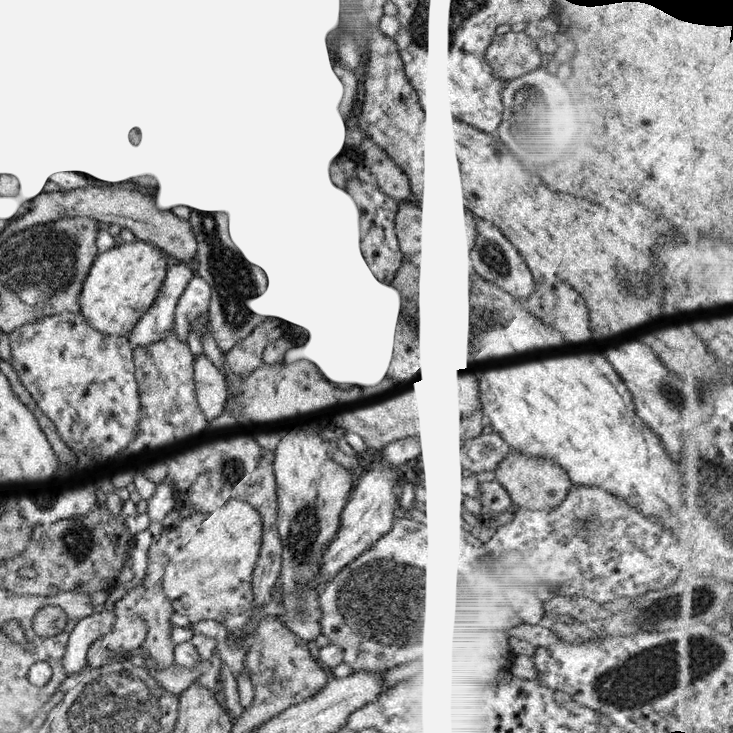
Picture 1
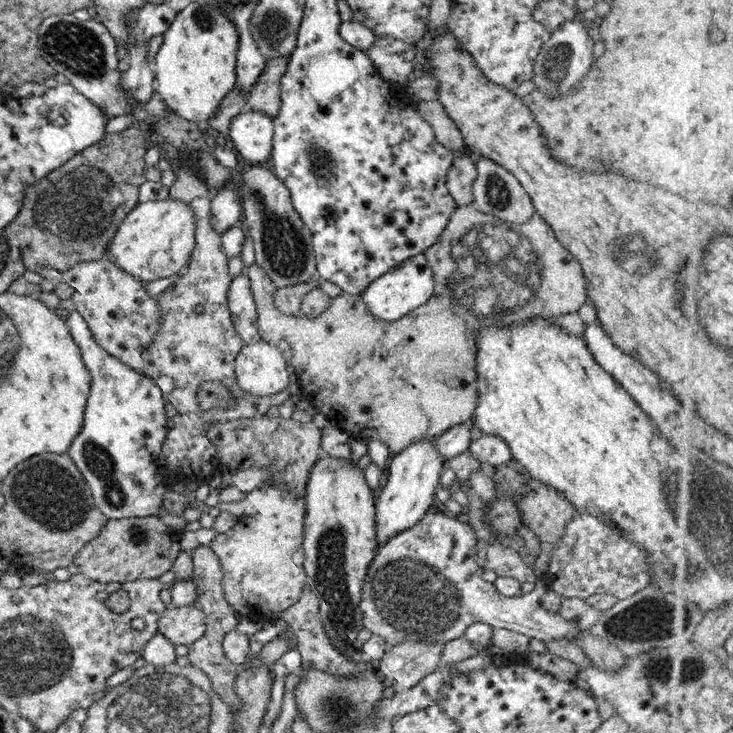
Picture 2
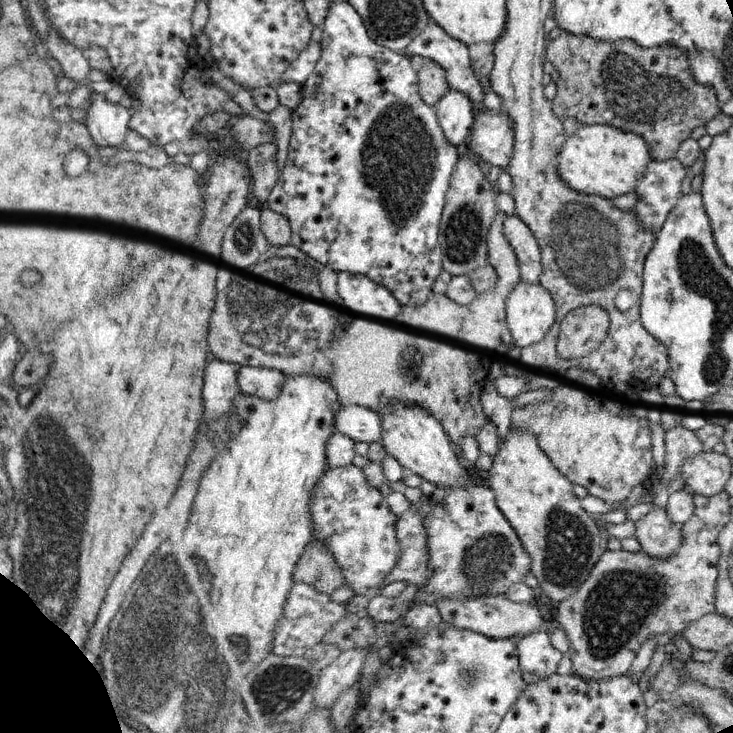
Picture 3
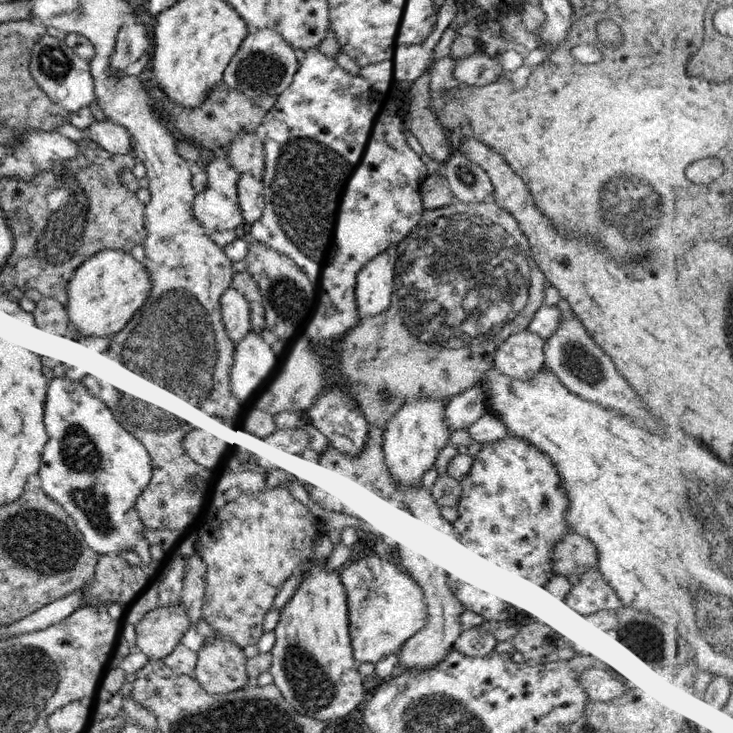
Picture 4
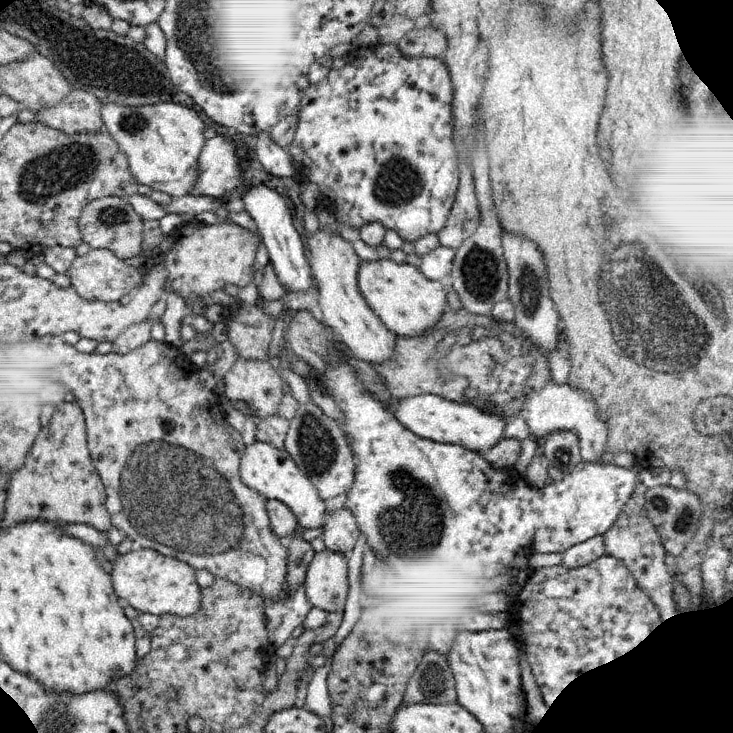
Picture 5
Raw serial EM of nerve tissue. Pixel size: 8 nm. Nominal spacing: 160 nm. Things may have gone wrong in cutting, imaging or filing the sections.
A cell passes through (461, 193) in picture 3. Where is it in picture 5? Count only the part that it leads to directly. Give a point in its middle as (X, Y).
(315, 444)

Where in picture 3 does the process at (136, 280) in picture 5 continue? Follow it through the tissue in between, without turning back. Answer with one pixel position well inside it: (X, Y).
(708, 474)

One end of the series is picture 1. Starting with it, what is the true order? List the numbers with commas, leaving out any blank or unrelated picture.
1, 2, 3, 4, 5

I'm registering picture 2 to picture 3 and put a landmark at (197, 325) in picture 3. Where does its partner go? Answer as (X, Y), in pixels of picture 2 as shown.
(588, 268)

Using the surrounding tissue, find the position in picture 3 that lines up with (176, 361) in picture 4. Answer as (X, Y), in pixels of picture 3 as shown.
(590, 250)

